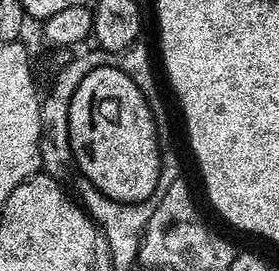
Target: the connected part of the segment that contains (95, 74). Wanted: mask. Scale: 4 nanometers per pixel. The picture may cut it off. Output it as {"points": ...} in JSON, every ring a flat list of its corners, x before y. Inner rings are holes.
{"points":[[98,67,78,84,69,100,69,136,75,169,94,184,101,194,119,202,141,202,154,192,158,184,160,148,156,139,151,110,138,85,116,67]]}

